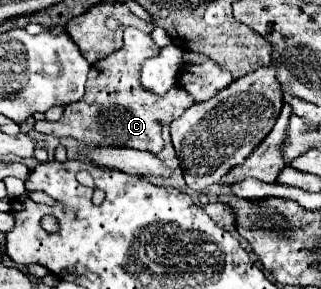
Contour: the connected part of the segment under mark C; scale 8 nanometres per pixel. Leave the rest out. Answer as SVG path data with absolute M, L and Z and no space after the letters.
M125 28L123 48L99 60L97 66L91 66L83 98L69 104L61 120L37 120L35 128L41 134L53 134L59 138L71 136L81 144L135 148L159 154L163 150L161 128L171 120L179 118L193 102L191 96L179 86L173 86L167 98L155 98L151 96L151 92L143 90L139 82L139 66L145 58L151 58L157 52L159 46L153 42L149 34L137 28Z

